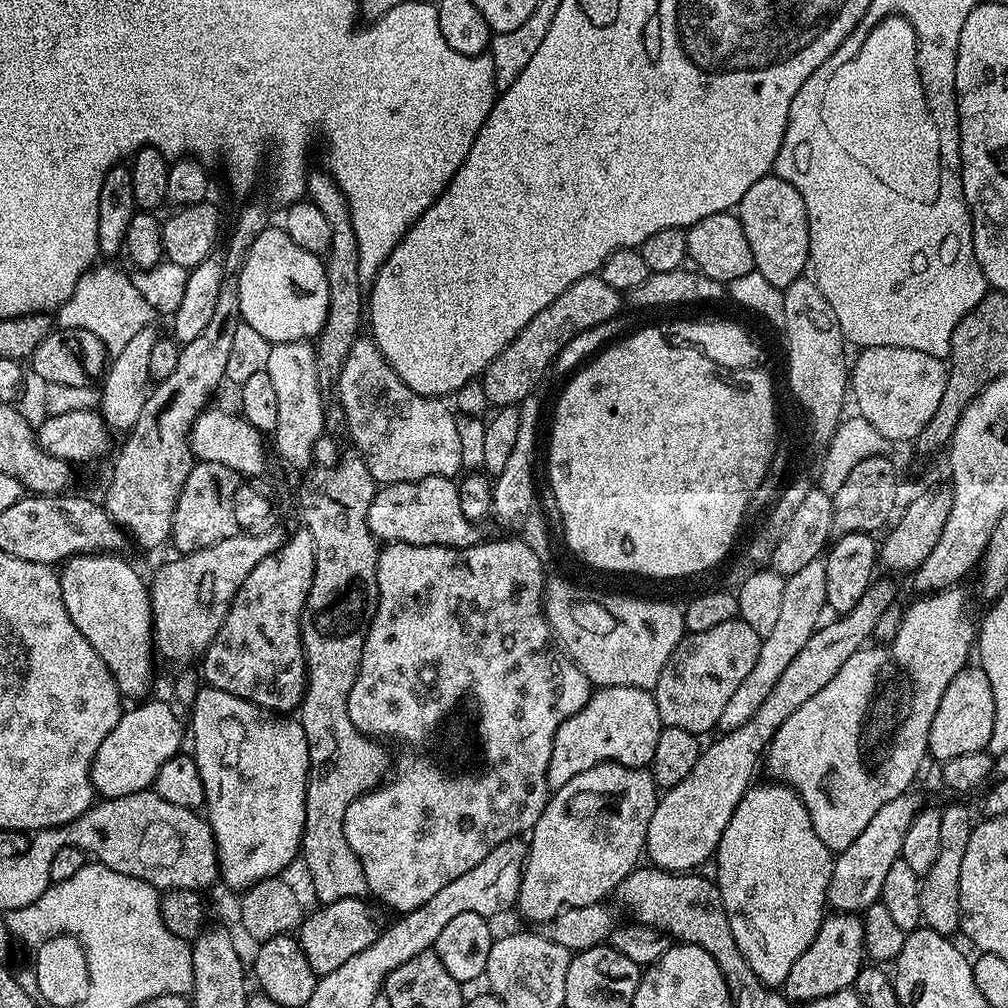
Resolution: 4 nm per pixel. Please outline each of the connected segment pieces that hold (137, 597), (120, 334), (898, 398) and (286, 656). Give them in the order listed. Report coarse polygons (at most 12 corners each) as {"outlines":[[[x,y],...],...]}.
{"outlines":[[[120,554],[59,569],[70,622],[121,697],[152,684],[152,600]],[[114,266],[84,272],[56,312],[109,357],[157,312]],[[898,346],[850,364],[855,411],[885,442],[934,418],[948,365]],[[307,530],[262,558],[204,649],[206,684],[275,714],[308,683]]]}

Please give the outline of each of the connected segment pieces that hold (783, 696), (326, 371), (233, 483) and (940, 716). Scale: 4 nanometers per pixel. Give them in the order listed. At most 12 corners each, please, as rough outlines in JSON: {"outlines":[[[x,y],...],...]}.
{"outlines":[[[888,580],[821,623],[742,727],[657,799],[644,843],[665,872],[715,857],[778,726],[873,639]],[[327,171],[306,196],[332,231],[330,306],[315,337],[321,389],[335,389],[362,324],[358,242],[348,199]],[[193,463],[174,506],[171,547],[221,540],[242,477]],[[979,666],[950,682],[930,722],[928,756],[987,749],[994,690]]]}

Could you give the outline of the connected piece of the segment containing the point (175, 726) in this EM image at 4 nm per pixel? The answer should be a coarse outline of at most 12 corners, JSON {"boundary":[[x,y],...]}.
{"boundary":[[171,703],[121,711],[92,759],[103,799],[147,792],[181,751]]}

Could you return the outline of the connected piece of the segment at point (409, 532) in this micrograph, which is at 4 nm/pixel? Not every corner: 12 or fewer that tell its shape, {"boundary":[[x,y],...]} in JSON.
{"boundary":[[447,476],[377,487],[368,525],[389,544],[468,548],[481,525]]}

